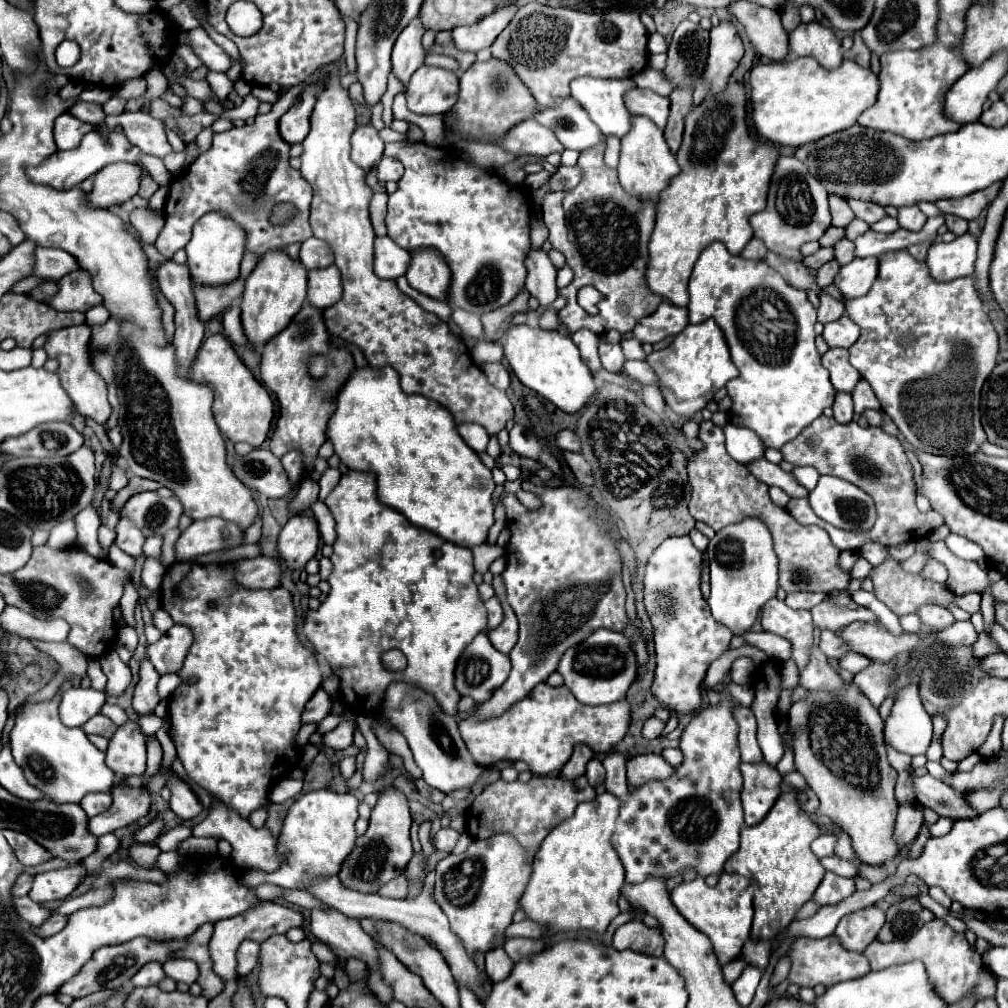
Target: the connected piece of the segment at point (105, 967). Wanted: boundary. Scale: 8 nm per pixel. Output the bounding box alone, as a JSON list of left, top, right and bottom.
[61,923,223,999]

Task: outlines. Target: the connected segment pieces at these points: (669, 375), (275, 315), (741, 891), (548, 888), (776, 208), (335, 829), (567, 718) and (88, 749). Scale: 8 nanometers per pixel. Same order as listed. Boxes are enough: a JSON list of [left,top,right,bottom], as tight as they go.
[[647,319,737,417],[241,251,307,345],[671,873,753,965],[519,793,623,943],[751,155,831,259],[239,789,359,889],[459,683,631,775],[11,693,115,803]]

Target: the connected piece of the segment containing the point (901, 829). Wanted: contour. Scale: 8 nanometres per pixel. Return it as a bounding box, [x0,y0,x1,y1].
[895,801,923,849]

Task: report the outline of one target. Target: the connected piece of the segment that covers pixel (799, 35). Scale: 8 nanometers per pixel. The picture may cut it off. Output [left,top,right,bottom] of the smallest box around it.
[789,23,843,69]

